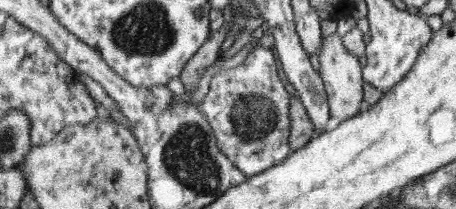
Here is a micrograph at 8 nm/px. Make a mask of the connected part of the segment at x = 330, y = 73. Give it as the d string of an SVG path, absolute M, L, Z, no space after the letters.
M337 32L326 38L323 37L323 46L319 53L321 63L319 74L323 77L327 94L330 94L333 121L338 124L338 122L357 117L361 111L361 100L363 100L363 78L361 78L361 64L359 64L358 56L350 54L345 44L341 44L341 38L337 36Z

